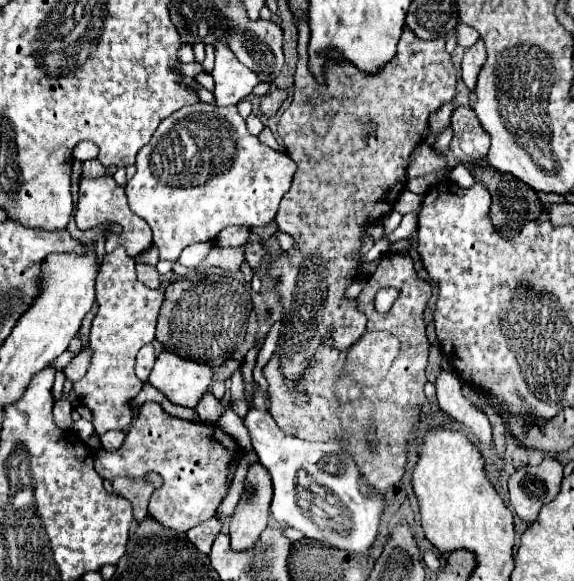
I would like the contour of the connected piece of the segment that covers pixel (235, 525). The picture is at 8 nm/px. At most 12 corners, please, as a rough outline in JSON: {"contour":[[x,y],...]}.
{"contour":[[254,463],[246,485],[254,497],[240,501],[230,519],[232,551],[256,545],[268,525],[272,479]]}

